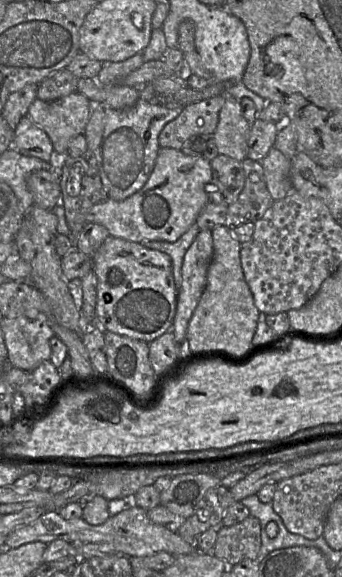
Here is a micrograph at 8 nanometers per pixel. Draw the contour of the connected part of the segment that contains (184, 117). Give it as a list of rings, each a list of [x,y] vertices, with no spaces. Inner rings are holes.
[[[221,94],[182,107],[178,117],[167,123],[160,132],[160,147],[181,150],[189,137],[196,134],[213,134],[224,102],[224,94]]]

